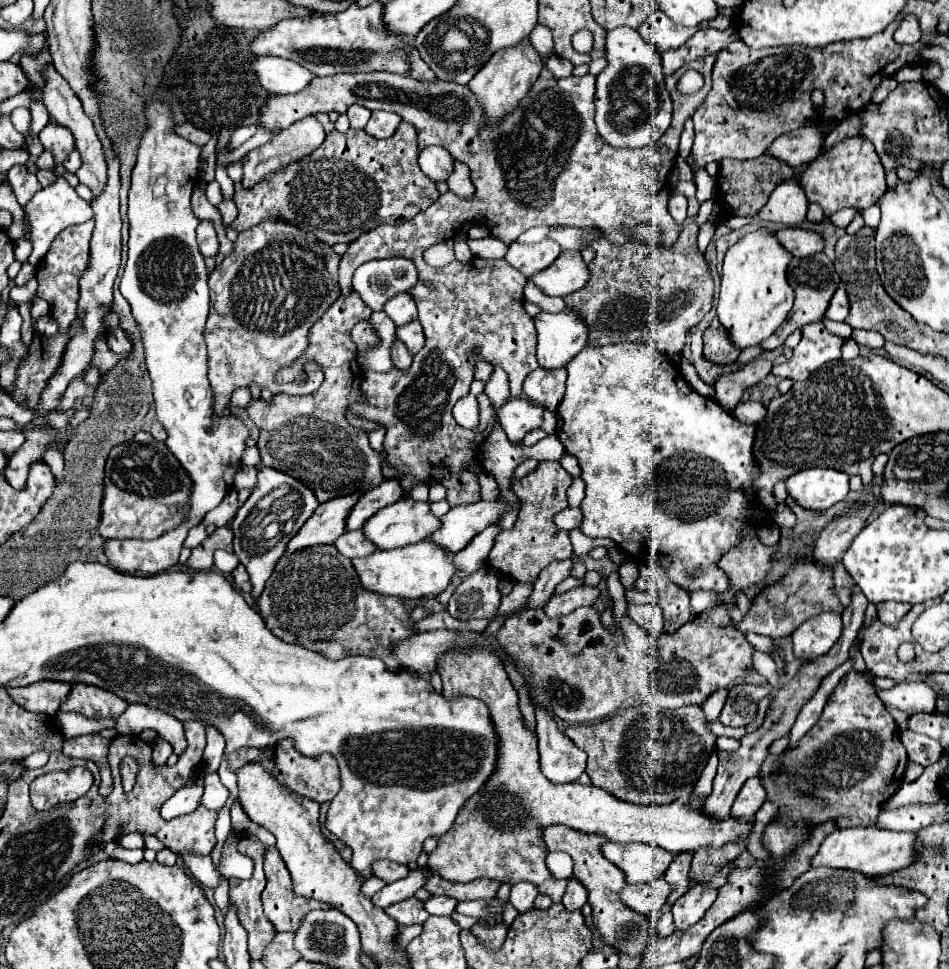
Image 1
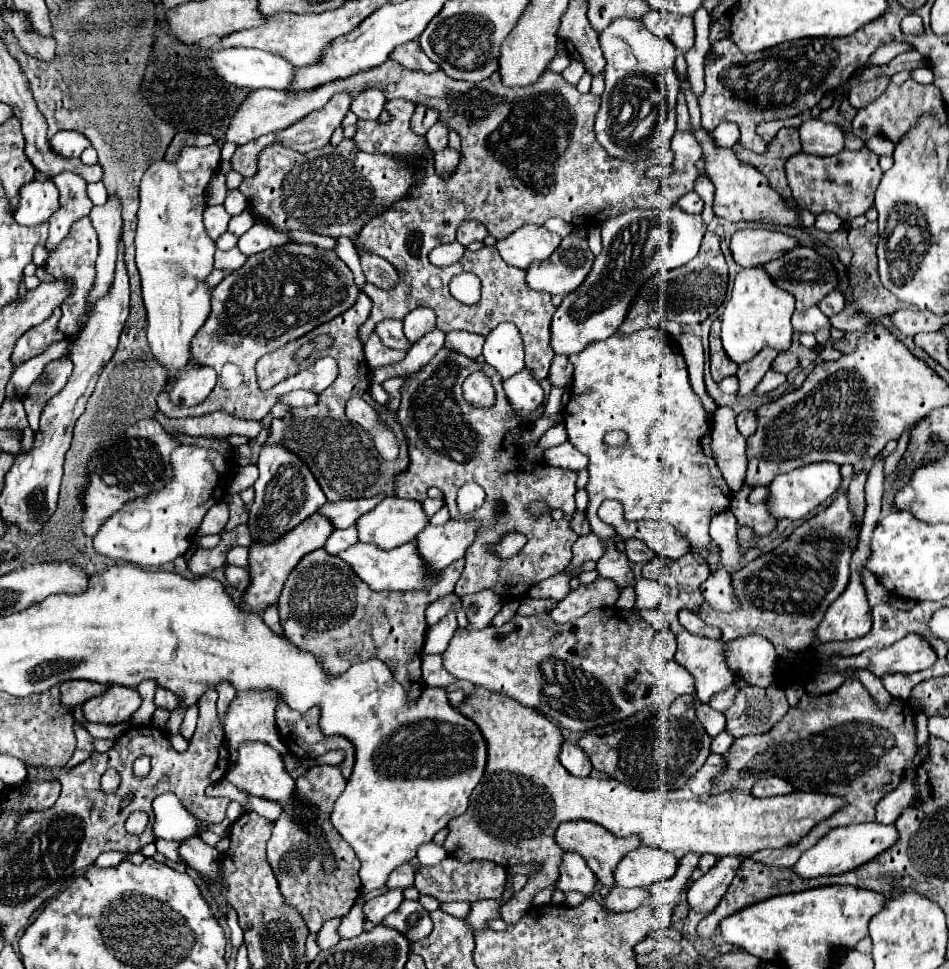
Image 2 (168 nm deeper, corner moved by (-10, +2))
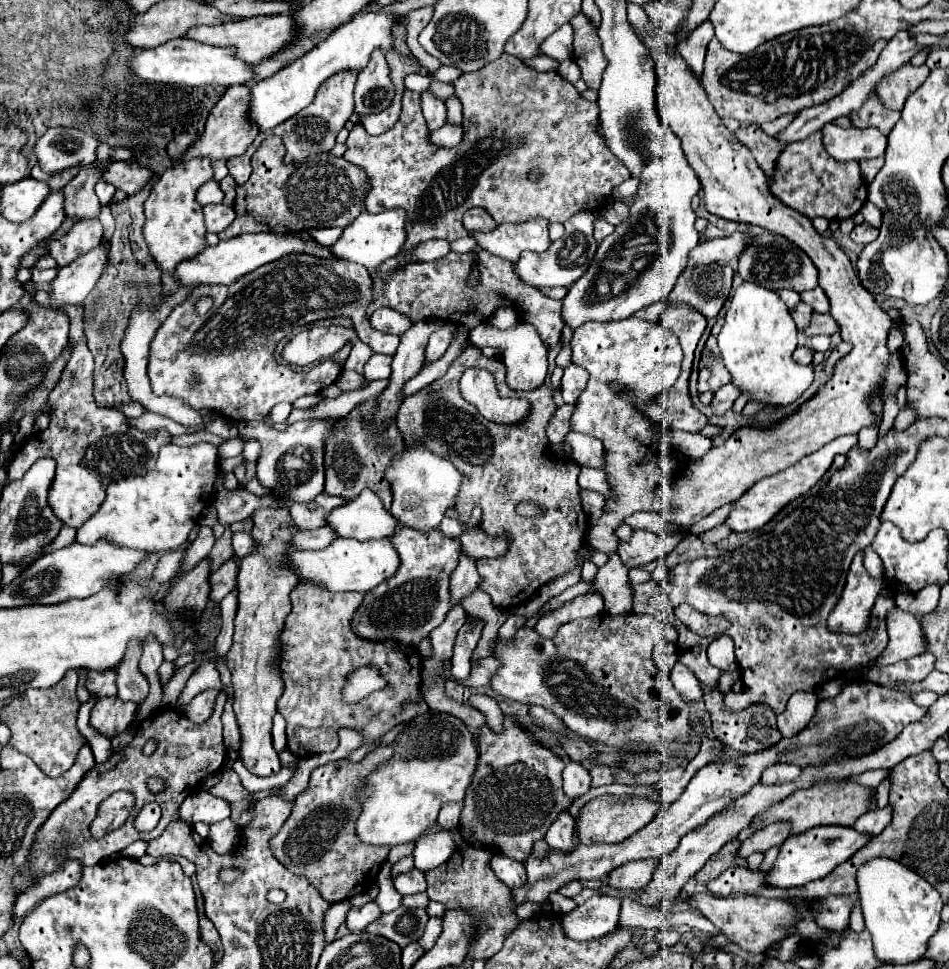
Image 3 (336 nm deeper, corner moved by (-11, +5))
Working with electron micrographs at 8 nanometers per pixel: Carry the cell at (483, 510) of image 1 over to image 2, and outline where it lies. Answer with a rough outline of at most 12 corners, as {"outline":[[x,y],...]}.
{"outline":[[448,519],[414,539],[428,571],[464,557],[476,523]]}

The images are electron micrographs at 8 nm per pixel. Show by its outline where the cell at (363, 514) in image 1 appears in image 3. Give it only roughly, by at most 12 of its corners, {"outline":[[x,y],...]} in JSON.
{"outline":[[321,494],[289,508],[301,530],[325,524],[325,516],[347,500]]}

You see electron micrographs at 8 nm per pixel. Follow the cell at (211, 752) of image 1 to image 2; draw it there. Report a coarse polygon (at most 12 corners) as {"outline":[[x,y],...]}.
{"outline":[[226,681],[218,683],[218,709],[220,721],[224,709],[234,699],[236,689]]}

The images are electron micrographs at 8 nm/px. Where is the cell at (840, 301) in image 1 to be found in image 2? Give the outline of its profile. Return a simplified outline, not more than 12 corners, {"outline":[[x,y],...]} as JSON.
{"outline":[[828,293],[818,301],[826,317],[840,313],[846,307],[844,295]]}

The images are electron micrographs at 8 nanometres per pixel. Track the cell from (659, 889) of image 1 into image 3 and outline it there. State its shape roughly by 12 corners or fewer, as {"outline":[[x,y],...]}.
{"outline":[[595,894],[563,916],[573,940],[617,928],[621,900]]}

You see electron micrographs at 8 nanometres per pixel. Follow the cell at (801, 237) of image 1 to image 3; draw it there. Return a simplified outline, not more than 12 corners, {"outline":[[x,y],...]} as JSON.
{"outline":[[733,232],[701,242],[689,264],[739,260],[753,234]]}

